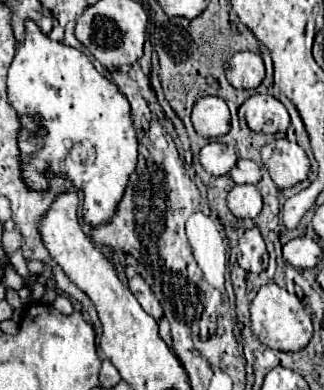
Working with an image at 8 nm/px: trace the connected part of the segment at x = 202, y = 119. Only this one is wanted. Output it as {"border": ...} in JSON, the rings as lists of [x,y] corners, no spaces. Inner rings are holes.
{"border":[[[202,97],[192,109],[192,125],[200,137],[214,139],[230,131],[231,115],[220,97]]]}

